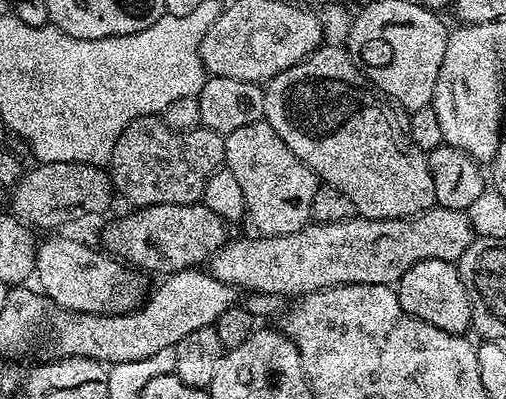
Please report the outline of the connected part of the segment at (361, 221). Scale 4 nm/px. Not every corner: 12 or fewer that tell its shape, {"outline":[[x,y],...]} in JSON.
{"outline":[[463,210],[310,224],[226,241],[208,273],[241,292],[393,286],[456,263]]}

